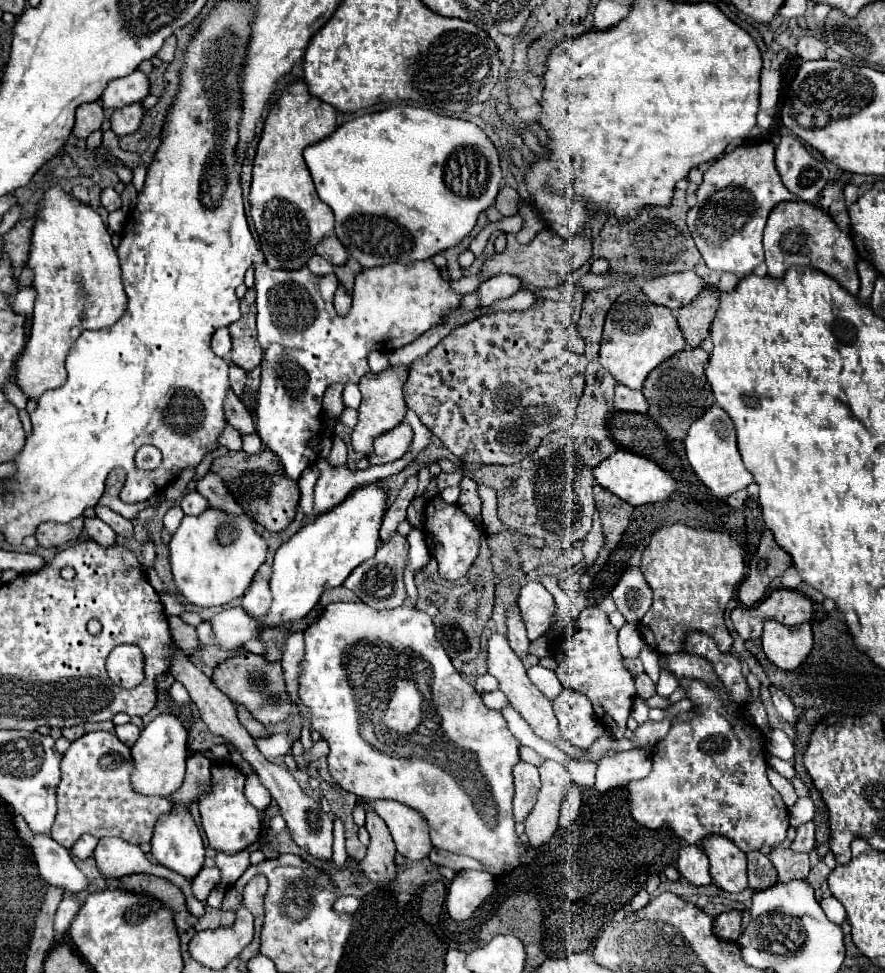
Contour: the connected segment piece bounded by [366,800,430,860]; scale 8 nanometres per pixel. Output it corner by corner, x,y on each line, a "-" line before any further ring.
366,800
386,822
396,850
408,860
424,860
430,854
430,834
426,820
416,810
394,800

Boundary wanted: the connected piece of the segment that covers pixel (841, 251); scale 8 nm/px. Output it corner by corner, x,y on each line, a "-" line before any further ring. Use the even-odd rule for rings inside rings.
792,200
778,204
770,212
768,224
764,228
764,252
768,276
772,278
784,276
784,270
788,270
790,266
812,266
832,276
850,294
856,296
860,290
860,278
856,270
858,254
850,234
840,230
840,226
832,220
832,216
814,202

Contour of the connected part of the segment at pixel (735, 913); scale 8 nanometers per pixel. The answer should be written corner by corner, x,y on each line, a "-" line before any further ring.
728,910
716,916
714,934
726,942
734,942
740,934
742,926
742,910

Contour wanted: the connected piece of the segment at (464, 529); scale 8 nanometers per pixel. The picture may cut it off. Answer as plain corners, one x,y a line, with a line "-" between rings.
440,496
432,498
426,506
424,514
424,536
430,546
430,554
438,560
440,576
446,580
456,580
466,574
466,570
474,564
480,550
482,532
468,518
468,514
458,504
446,504

